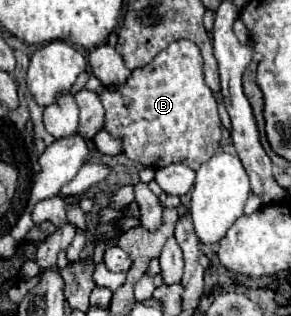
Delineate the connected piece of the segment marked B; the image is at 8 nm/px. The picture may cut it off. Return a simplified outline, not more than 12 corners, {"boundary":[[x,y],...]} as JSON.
{"boundary":[[193,41],[99,93],[131,161],[199,169],[221,119]]}

